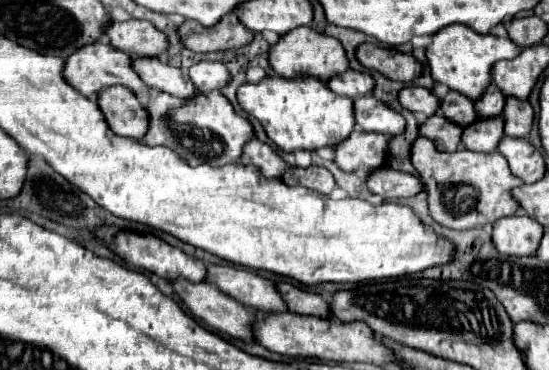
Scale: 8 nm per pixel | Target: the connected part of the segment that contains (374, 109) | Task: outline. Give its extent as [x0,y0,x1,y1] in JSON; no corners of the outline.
[354,95,406,135]

